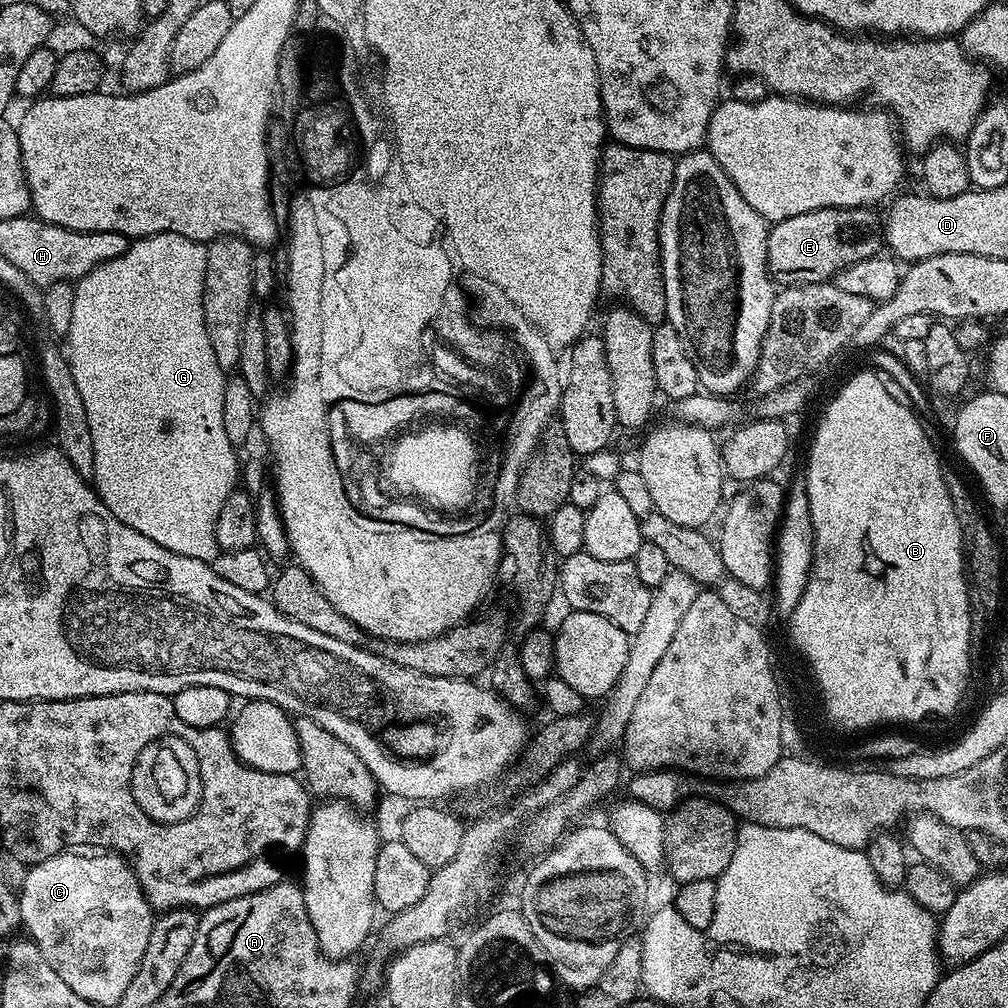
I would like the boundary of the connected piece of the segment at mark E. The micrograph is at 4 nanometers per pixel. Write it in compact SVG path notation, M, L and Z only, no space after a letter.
M823 208L775 221L768 229L768 271L773 281L780 286L823 284L846 266L877 255L881 237L864 236L856 216L850 208Z

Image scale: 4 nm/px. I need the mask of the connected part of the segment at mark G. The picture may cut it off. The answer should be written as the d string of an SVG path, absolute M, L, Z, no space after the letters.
M163 232L153 236L141 236L129 243L120 257L106 261L90 270L75 285L74 314L66 337L66 357L73 372L74 383L82 396L93 443L93 472L96 494L104 505L126 526L158 542L179 556L189 556L209 562L216 559L218 547L215 526L219 511L227 496L238 484L238 448L226 438L226 426L222 423L222 394L224 393L225 369L218 366L214 350L210 346L210 334L206 334L206 322L202 314L202 294L206 278L208 249L199 240L191 240L182 234Z

